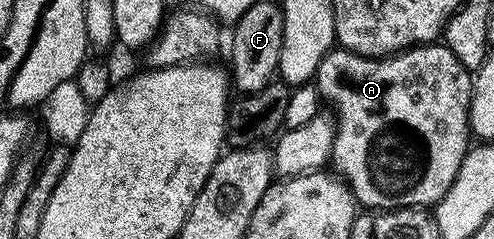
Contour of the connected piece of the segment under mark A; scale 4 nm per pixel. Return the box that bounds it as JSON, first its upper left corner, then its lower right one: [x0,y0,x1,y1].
[314,44,473,211]

